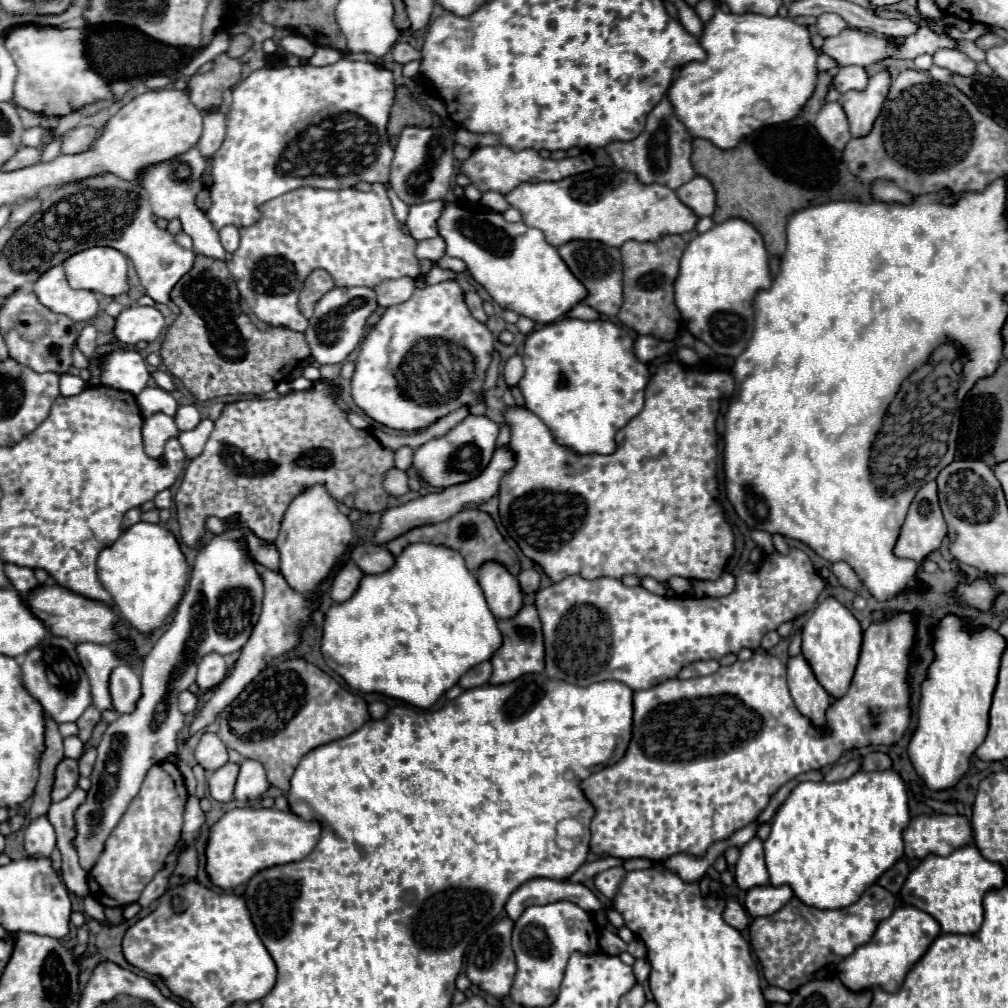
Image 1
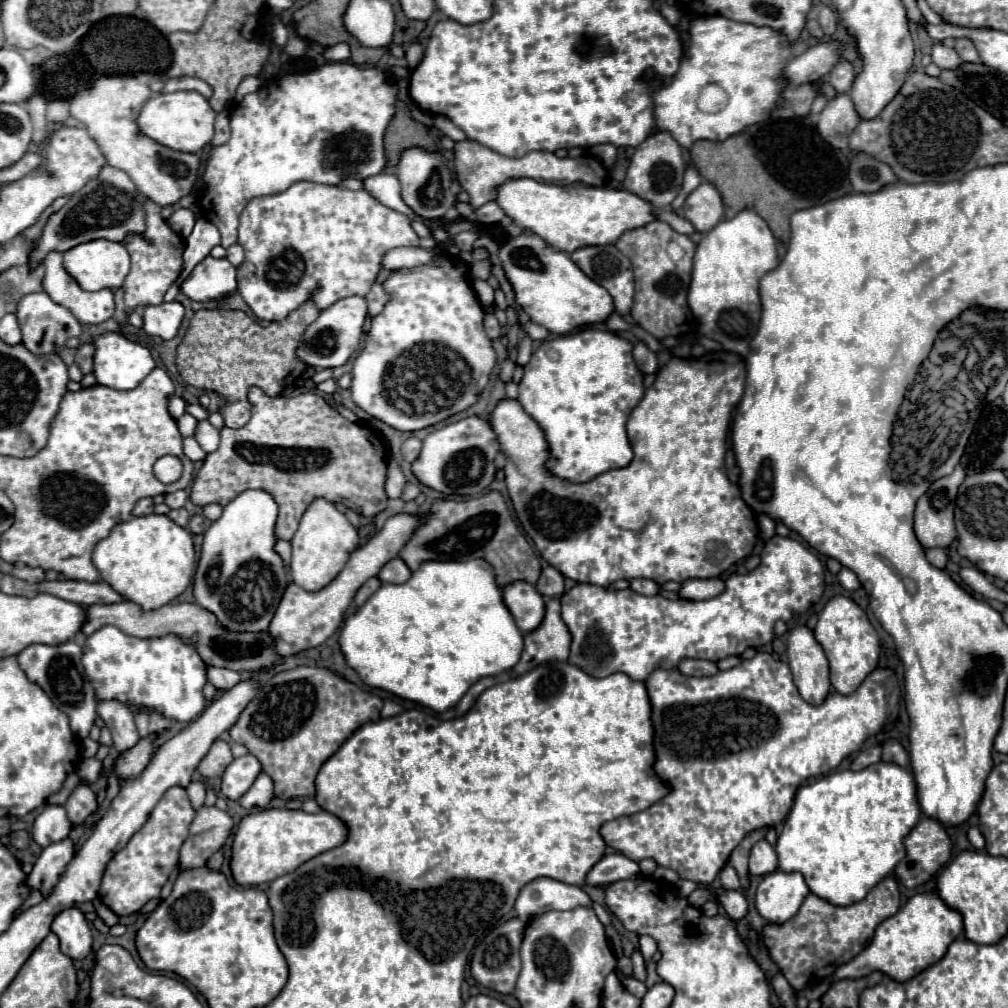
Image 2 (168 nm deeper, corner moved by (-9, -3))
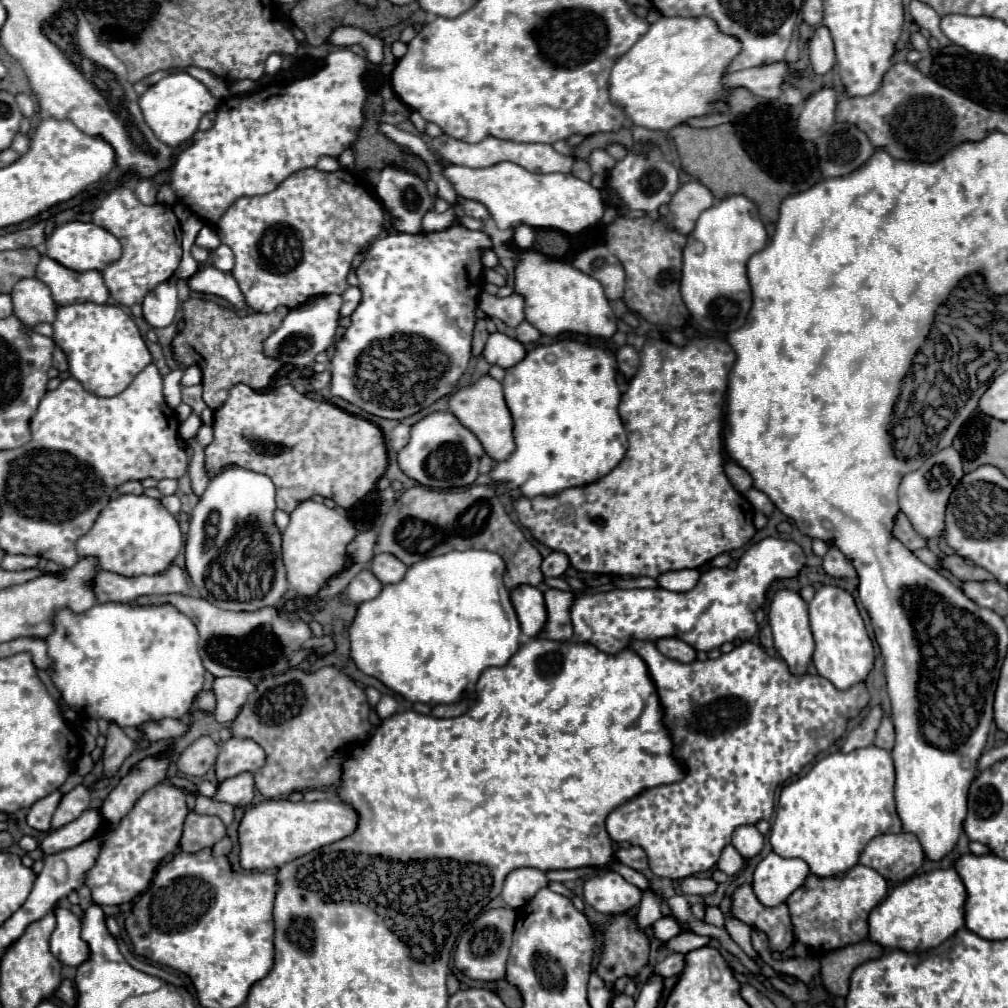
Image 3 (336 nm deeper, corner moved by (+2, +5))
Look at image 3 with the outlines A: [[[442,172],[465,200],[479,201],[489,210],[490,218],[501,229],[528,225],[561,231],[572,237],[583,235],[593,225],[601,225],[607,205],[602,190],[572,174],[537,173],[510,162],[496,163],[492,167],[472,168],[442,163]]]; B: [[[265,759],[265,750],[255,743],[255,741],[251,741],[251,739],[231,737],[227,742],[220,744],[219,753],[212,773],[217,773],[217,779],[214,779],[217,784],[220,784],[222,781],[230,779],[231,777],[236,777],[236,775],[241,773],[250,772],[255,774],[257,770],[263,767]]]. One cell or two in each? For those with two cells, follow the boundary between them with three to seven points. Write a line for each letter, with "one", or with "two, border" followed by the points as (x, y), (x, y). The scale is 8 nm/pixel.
A: one
B: one

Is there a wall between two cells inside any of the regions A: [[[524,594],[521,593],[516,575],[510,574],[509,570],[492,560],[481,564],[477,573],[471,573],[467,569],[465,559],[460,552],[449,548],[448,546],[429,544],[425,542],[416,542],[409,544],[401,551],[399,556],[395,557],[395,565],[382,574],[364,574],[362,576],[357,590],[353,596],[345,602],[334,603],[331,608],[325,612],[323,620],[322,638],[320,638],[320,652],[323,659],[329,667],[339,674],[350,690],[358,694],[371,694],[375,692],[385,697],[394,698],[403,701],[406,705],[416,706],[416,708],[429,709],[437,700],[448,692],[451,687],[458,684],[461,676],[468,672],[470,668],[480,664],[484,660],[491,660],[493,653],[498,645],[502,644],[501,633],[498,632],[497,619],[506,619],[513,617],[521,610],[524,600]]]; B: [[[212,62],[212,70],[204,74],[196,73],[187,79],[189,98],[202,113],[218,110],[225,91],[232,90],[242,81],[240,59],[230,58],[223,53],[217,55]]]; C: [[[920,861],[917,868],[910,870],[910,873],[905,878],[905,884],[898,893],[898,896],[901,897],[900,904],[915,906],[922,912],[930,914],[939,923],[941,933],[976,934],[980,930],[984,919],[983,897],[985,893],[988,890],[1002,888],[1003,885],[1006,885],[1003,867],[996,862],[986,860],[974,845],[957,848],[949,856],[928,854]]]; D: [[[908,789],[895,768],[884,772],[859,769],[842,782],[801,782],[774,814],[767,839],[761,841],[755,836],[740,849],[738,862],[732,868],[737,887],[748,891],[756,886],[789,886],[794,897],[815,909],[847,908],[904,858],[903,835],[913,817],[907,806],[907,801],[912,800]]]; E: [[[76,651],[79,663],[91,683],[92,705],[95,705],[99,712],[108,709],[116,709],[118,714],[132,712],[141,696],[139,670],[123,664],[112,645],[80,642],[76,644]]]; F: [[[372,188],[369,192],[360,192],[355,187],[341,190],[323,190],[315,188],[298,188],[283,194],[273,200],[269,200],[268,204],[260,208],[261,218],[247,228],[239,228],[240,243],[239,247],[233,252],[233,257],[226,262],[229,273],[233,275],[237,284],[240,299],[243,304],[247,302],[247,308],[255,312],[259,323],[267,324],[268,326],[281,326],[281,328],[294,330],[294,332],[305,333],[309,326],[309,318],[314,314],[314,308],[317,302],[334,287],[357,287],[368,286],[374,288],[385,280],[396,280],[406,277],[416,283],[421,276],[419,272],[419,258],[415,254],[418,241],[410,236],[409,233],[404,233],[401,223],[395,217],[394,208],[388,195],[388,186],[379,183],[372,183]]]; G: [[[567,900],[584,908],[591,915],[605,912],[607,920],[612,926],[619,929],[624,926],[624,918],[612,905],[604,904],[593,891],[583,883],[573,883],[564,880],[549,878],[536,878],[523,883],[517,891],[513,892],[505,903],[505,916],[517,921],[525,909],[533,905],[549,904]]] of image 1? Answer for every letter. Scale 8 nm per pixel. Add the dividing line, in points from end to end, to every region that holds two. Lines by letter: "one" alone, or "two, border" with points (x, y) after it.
A: two, border (475, 574), (478, 586), (485, 598), (486, 606), (496, 619)
B: one
C: one
D: two, border (764, 841), (764, 862), (769, 884)
E: two, border (121, 663), (109, 673), (108, 677), (107, 688), (113, 708)
F: two, border (335, 286), (331, 276), (321, 268), (304, 280), (298, 307), (308, 318)
G: one

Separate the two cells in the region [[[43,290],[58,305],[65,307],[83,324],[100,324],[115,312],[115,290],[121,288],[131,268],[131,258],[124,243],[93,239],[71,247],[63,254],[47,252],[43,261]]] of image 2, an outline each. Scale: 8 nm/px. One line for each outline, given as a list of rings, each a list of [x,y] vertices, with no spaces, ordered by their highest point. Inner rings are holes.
[[[93,239],[63,251],[63,266],[85,291],[103,288],[118,290],[123,285],[131,268],[131,258],[124,243],[108,239]]]
[[[58,251],[47,252],[43,261],[45,265],[45,274],[43,278],[43,290],[58,305],[65,307],[74,315],[78,322],[83,324],[100,324],[110,319],[115,312],[115,292],[110,288],[99,289],[98,291],[85,291],[78,285],[78,282],[72,278],[63,266],[63,254]]]

